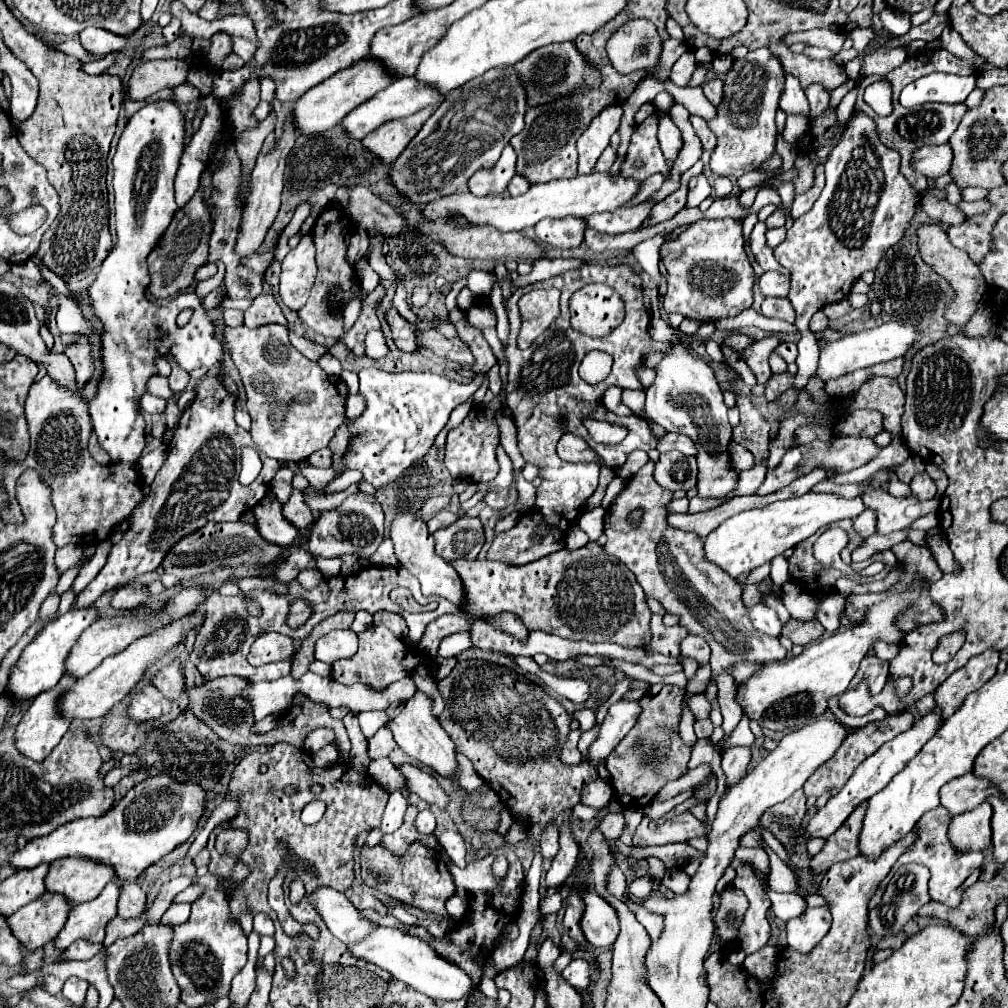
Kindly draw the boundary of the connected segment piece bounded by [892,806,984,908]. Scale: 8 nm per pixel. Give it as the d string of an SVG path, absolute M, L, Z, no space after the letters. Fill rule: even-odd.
M938 806L936 810L930 810L928 814L924 814L916 824L916 832L918 832L916 842L898 858L898 862L892 868L892 874L894 874L896 868L900 868L906 862L924 864L932 872L932 878L930 878L932 900L942 902L942 904L946 904L950 908L956 908L962 902L962 892L966 888L970 888L978 880L980 870L982 870L984 854L982 852L958 852L952 846L950 838L948 838L950 820L952 820L952 816L944 806Z

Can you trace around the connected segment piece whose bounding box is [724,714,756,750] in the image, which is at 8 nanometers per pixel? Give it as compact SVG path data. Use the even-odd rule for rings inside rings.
M742 715L741 721L738 723L738 726L732 734L730 738L726 741L724 745L724 750L726 748L730 748L732 746L751 746L752 743L755 741L755 736L750 730L749 720L747 716Z

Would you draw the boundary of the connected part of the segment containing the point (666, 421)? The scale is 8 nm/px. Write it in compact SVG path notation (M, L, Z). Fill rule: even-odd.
M678 336L670 338L670 350L664 352L662 362L654 366L656 380L646 390L646 418L660 424L666 432L678 432L690 436L698 446L698 494L702 498L722 498L734 490L738 474L728 470L728 442L732 438L732 426L728 424L728 408L722 400L722 390L714 378L712 368L696 358Z

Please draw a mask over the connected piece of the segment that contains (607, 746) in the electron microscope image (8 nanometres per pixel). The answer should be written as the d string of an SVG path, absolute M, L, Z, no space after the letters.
M616 702L616 704L612 704L610 710L608 710L608 714L606 714L606 718L604 718L604 722L600 724L600 730L598 730L596 740L594 740L594 742L588 746L588 750L586 750L588 762L600 772L600 778L602 778L604 782L608 782L610 788L612 788L612 782L610 782L610 774L608 774L608 770L606 770L606 758L608 758L608 754L616 748L616 744L628 734L628 730L636 724L638 714L640 714L638 702Z

